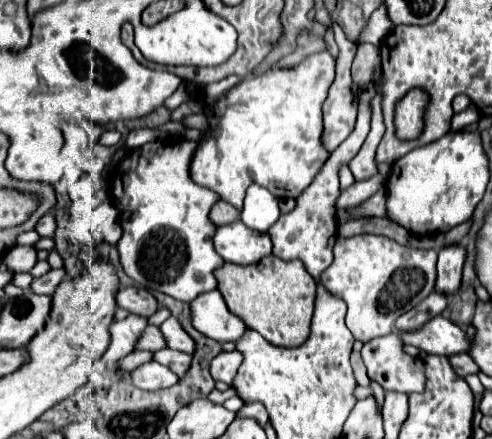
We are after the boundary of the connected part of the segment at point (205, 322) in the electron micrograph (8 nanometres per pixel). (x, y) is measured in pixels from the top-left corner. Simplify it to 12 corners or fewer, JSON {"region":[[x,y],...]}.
{"region":[[217,290],[191,302],[191,324],[217,342],[247,330]]}

